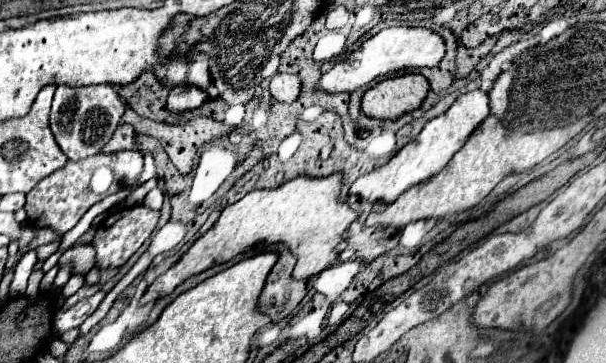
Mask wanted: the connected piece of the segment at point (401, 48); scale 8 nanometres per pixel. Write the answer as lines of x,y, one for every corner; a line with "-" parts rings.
394,26
384,28
376,36
368,38
360,48
356,48
348,60
336,62
332,70
322,74
318,82
318,90
328,94
340,94
340,92
354,92
368,82
372,82
378,76
398,72
404,68
424,68
424,66
436,66
446,52
444,40
426,28
408,28
408,26

